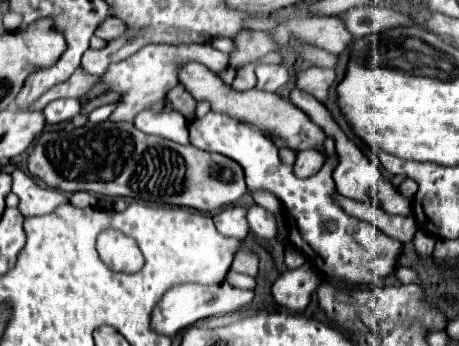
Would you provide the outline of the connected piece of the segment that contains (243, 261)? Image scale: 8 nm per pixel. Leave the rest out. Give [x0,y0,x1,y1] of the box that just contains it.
[231,252,259,276]

